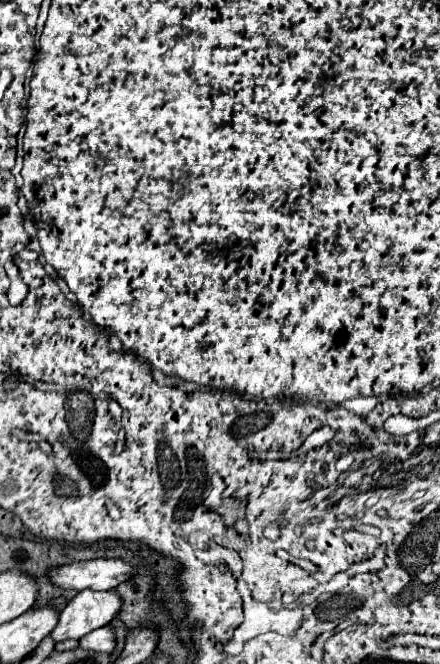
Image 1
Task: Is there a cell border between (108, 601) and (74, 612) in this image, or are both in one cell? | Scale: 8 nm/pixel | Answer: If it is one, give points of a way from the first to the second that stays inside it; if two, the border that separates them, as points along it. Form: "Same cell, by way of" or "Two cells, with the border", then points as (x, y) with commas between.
Same cell, by way of (76, 608)

